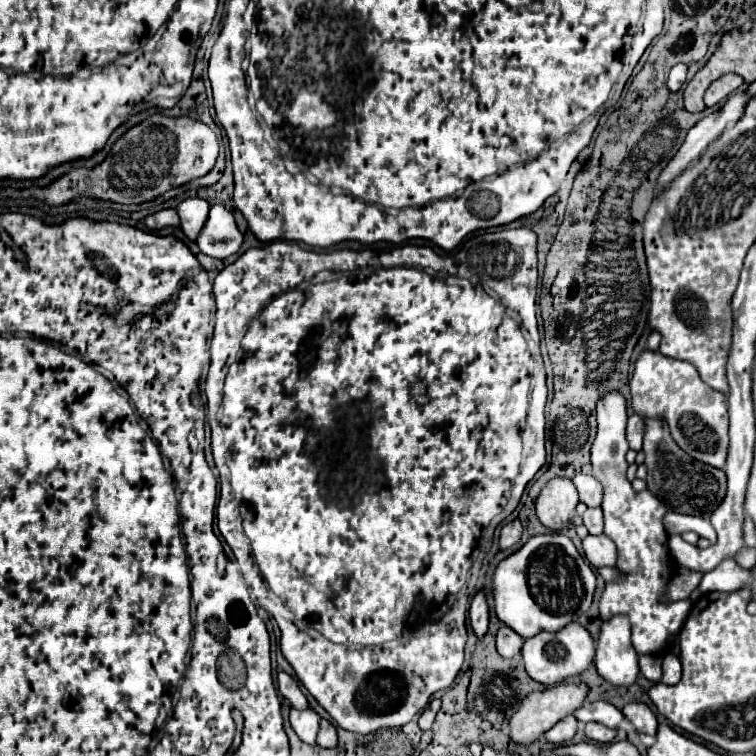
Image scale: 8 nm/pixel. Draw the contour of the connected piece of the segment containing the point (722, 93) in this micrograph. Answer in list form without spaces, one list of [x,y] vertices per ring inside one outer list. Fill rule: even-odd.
[[[728,73],[720,76],[708,90],[704,96],[706,106],[714,106],[718,102],[722,102],[726,96],[730,96],[734,90],[738,90],[744,84],[744,78],[736,73]]]

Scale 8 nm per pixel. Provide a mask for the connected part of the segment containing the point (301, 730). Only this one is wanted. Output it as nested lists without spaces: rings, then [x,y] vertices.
[[[308,708],[308,710],[290,710],[290,724],[298,738],[306,744],[316,744],[316,736],[320,730],[320,716]]]

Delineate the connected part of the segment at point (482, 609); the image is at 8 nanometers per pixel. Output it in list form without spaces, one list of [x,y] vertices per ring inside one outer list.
[[[480,590],[474,600],[472,600],[472,606],[470,606],[470,624],[476,632],[476,636],[480,638],[486,628],[488,628],[488,602],[486,602],[486,592]]]

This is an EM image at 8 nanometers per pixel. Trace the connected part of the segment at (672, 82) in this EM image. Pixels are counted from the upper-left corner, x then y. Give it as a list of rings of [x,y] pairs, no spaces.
[[[676,64],[672,70],[670,70],[670,76],[668,76],[668,88],[672,90],[672,92],[676,92],[676,90],[680,90],[682,88],[682,84],[686,82],[686,72],[688,72],[688,66],[686,64]]]

